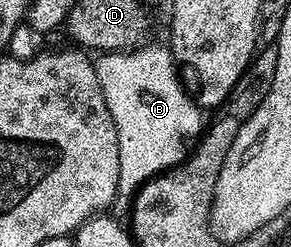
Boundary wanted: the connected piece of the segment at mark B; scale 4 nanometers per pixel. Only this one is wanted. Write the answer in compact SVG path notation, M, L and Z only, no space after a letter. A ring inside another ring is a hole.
M143 43L125 52L99 55L94 65L96 78L100 78L100 90L104 90L104 102L108 102L108 114L112 114L112 122L116 122L116 138L120 142L120 182L118 196L112 205L115 213L122 212L125 208L127 211L131 207L138 189L147 180L153 180L155 176L161 176L181 164L204 131L203 109L198 107L191 93L189 96L182 89L178 72L174 69L176 57L173 51L165 43L150 43Z

